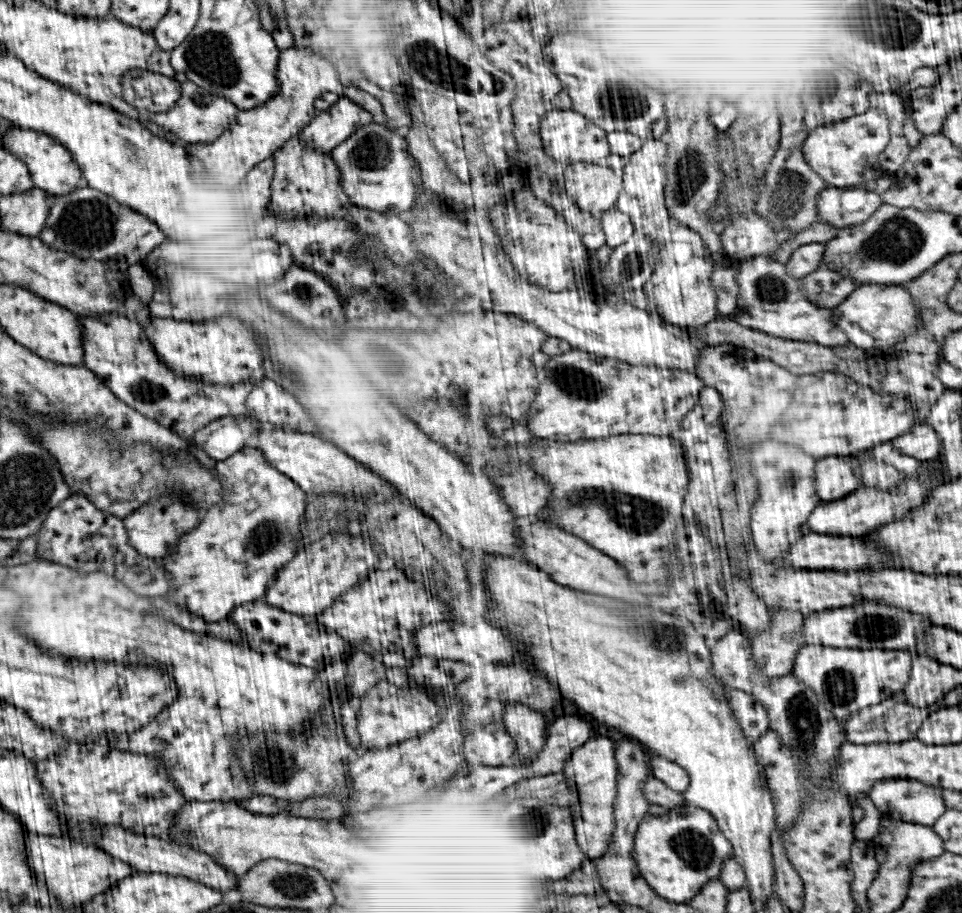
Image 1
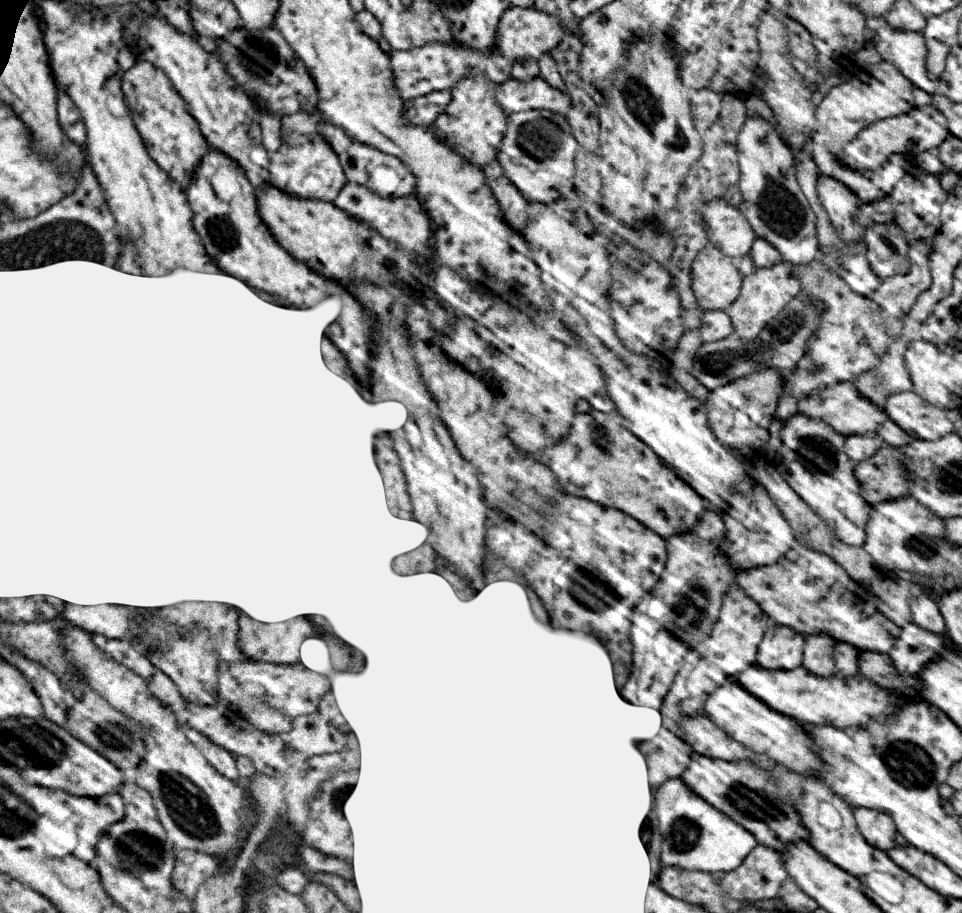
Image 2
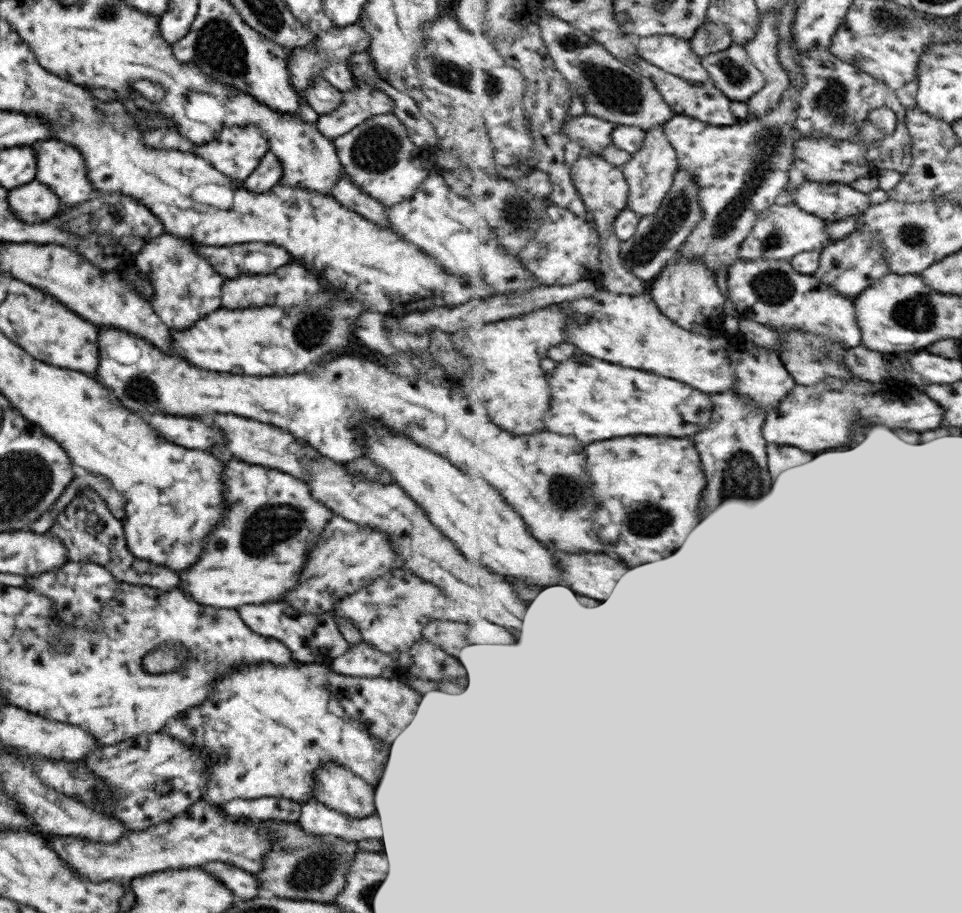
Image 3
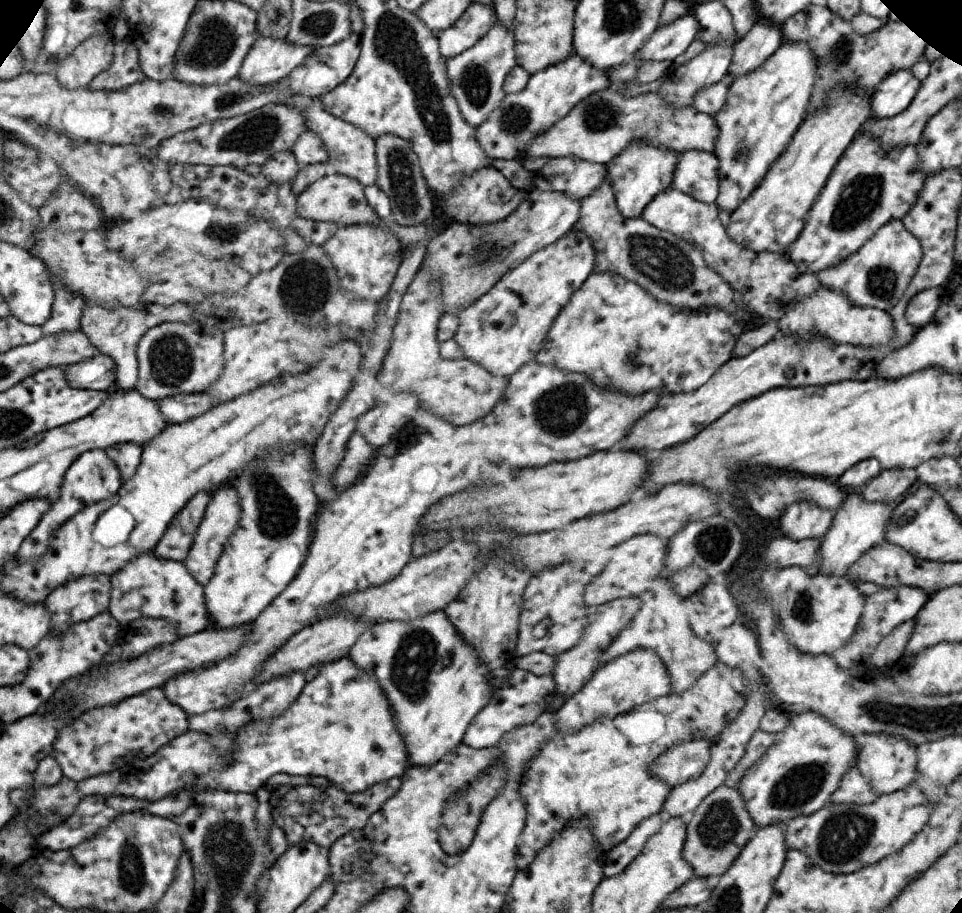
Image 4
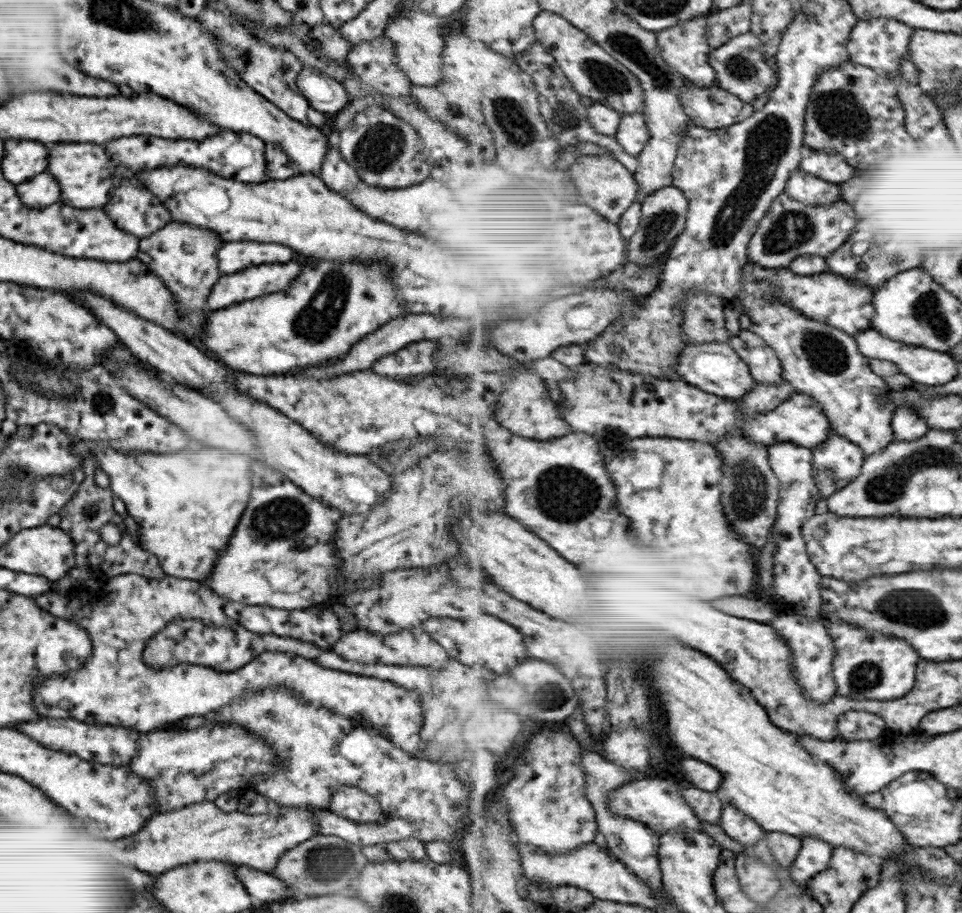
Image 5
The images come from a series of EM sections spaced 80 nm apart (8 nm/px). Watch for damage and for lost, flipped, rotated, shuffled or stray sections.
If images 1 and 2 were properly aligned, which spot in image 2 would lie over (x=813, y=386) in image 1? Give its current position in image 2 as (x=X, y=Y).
(x=804, y=560)

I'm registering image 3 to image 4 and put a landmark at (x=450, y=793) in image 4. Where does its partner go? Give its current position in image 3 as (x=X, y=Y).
(x=190, y=629)

